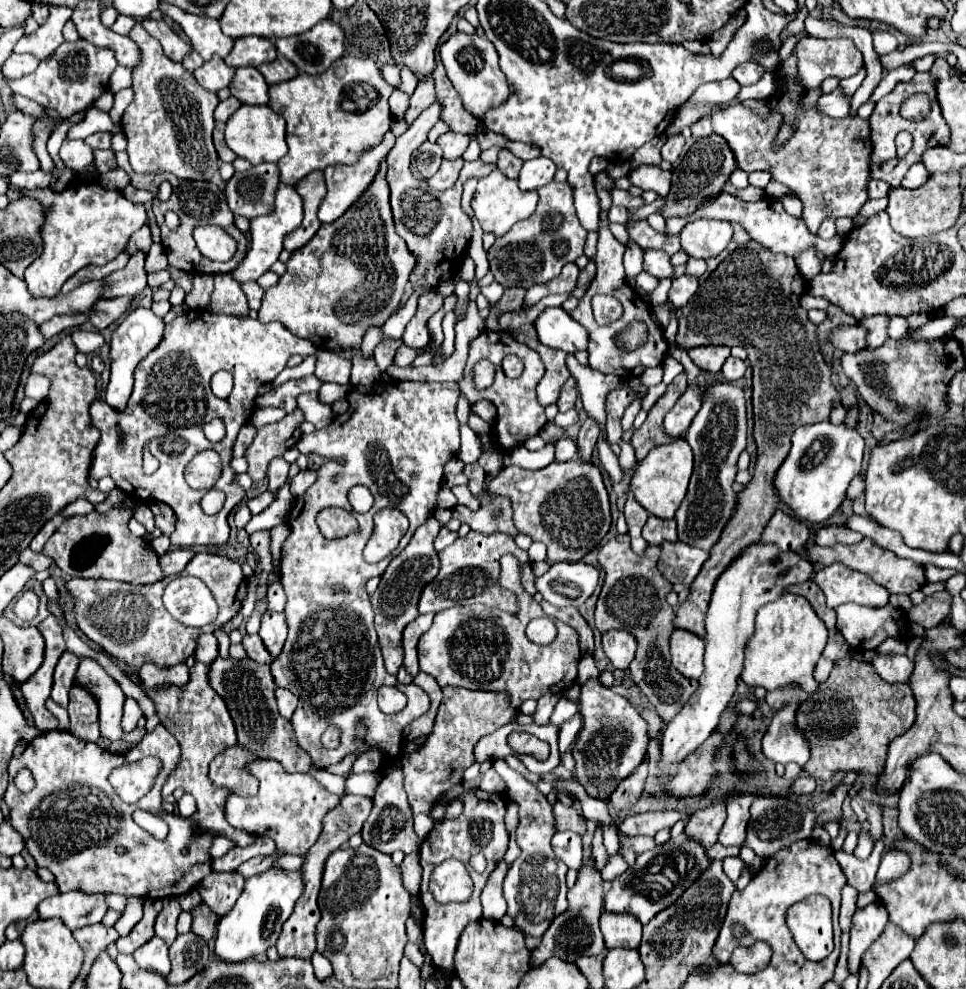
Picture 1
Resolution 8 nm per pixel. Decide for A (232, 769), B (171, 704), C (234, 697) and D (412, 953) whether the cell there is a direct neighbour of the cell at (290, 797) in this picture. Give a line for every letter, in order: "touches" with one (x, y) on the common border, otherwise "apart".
A: touches (252, 776)
B: touches (231, 824)
C: touches (300, 772)
D: apart

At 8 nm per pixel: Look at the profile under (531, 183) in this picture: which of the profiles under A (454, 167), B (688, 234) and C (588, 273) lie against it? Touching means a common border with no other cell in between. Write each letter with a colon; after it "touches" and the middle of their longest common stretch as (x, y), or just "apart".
A: apart
B: apart
C: apart

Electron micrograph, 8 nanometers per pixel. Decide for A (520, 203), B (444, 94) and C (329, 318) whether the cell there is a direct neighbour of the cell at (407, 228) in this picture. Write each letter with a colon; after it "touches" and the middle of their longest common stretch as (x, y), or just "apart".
A: touches (487, 174)
B: touches (440, 109)
C: touches (392, 211)

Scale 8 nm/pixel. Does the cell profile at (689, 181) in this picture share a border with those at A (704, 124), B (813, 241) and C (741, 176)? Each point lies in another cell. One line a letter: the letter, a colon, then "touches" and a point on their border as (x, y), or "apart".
A: touches (706, 135)
B: touches (696, 211)
C: touches (730, 173)

